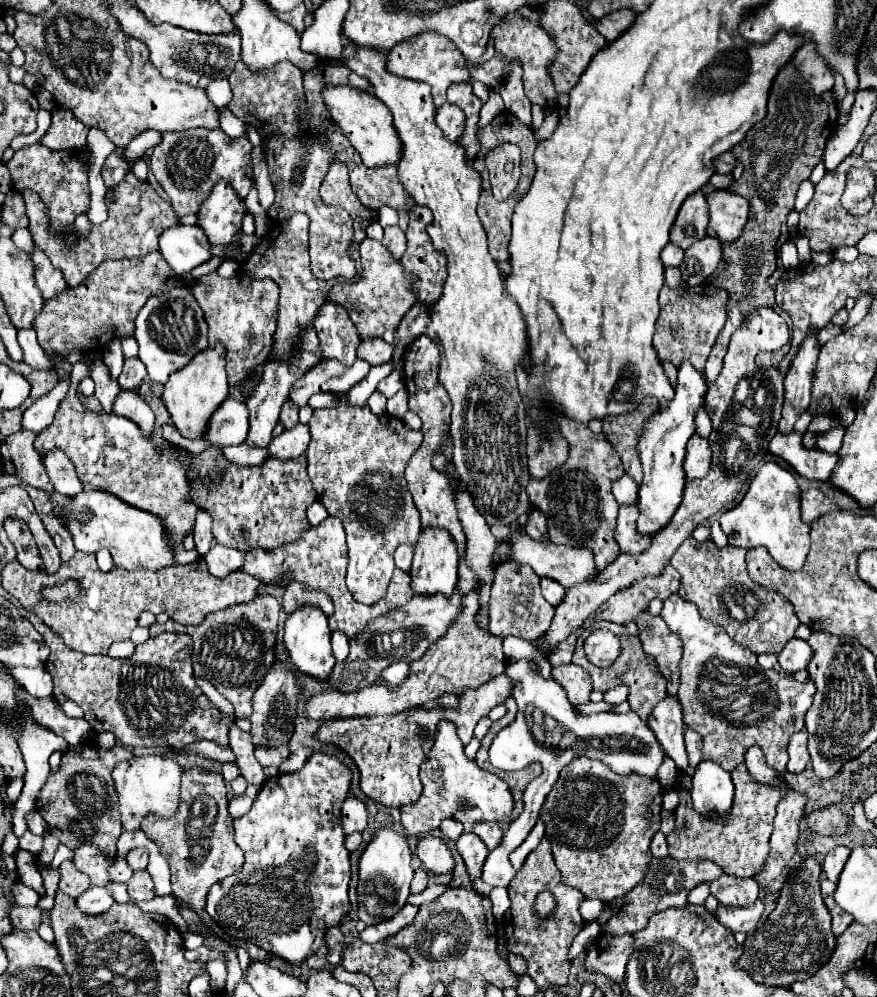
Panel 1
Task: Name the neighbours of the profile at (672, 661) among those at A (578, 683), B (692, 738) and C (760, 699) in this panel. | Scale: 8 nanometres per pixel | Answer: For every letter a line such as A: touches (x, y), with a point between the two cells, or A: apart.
A: apart
B: apart
C: touches (681, 656)

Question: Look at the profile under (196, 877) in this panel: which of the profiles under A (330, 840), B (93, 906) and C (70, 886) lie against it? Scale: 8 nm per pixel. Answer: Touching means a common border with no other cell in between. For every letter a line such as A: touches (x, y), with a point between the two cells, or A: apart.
A: touches (231, 874)
B: apart
C: apart

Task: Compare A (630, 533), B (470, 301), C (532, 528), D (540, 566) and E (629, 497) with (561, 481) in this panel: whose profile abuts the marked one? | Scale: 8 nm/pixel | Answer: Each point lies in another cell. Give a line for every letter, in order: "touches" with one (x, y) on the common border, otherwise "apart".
A: touches (614, 530)
B: touches (527, 494)
C: touches (545, 520)
D: touches (578, 547)
E: touches (611, 489)

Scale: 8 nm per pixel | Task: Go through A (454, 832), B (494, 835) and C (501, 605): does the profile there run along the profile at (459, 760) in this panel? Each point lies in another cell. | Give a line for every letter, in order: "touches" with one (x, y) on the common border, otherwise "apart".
A: touches (453, 819)
B: touches (484, 821)
C: apart

